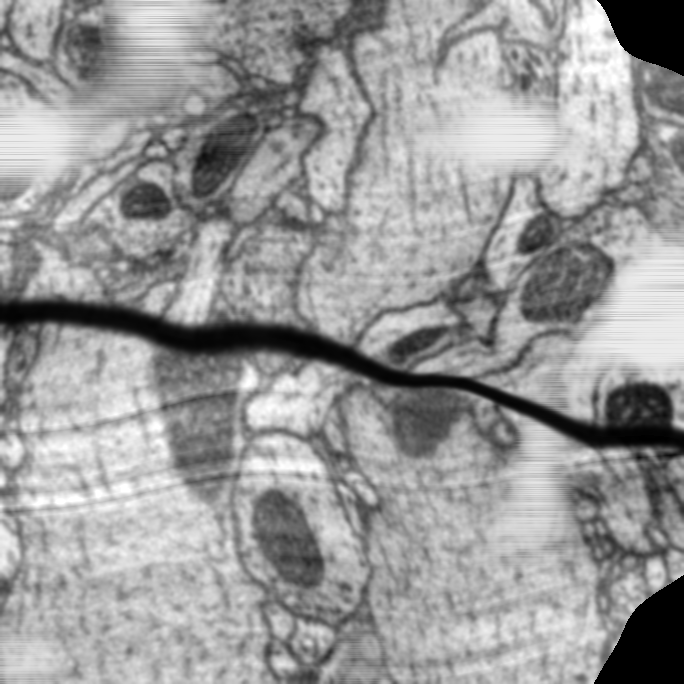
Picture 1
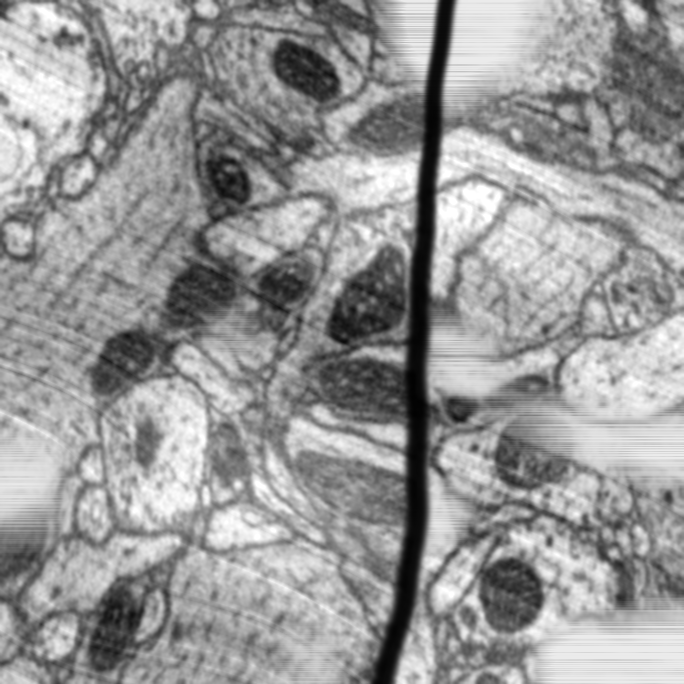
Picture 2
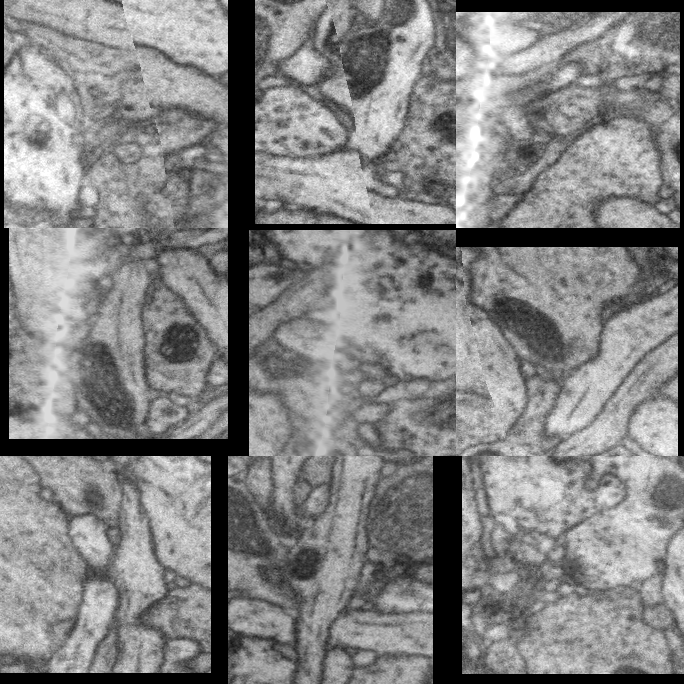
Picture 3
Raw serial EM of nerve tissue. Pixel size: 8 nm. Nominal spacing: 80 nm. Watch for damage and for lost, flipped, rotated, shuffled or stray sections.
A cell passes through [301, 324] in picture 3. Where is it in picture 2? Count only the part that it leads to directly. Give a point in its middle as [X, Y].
[79, 173]

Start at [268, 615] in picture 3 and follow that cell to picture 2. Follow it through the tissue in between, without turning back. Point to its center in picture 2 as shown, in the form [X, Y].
[458, 575]

